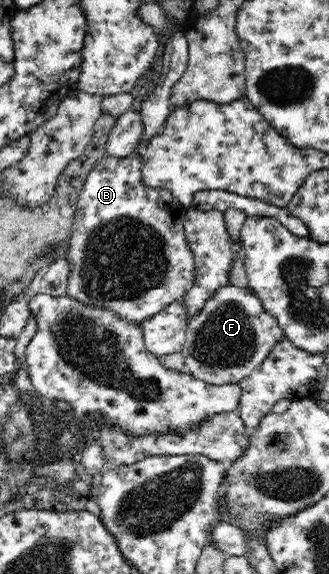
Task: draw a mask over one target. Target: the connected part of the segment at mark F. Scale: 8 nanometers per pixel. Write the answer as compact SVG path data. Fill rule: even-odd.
M230 283L217 289L205 307L188 321L181 353L187 373L195 379L209 385L238 384L267 359L277 341L285 338L278 321L265 311L252 290Z

